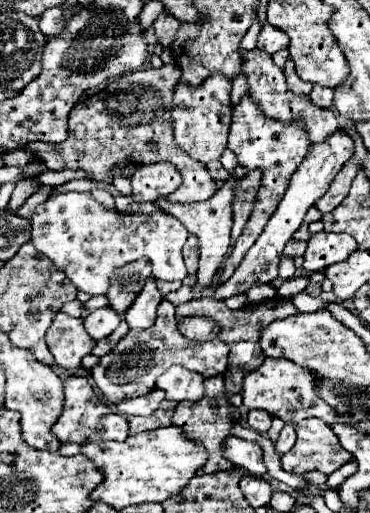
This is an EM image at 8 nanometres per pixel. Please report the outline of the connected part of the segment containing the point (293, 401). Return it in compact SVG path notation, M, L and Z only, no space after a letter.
M265 358L261 368L249 372L243 382L245 382L243 404L249 410L253 408L267 410L271 416L277 416L283 422L299 422L303 418L321 418L323 422L331 424L339 416L335 414L335 410L331 410L331 406L327 406L327 402L323 402L315 394L315 378L311 378L311 372L283 358Z

